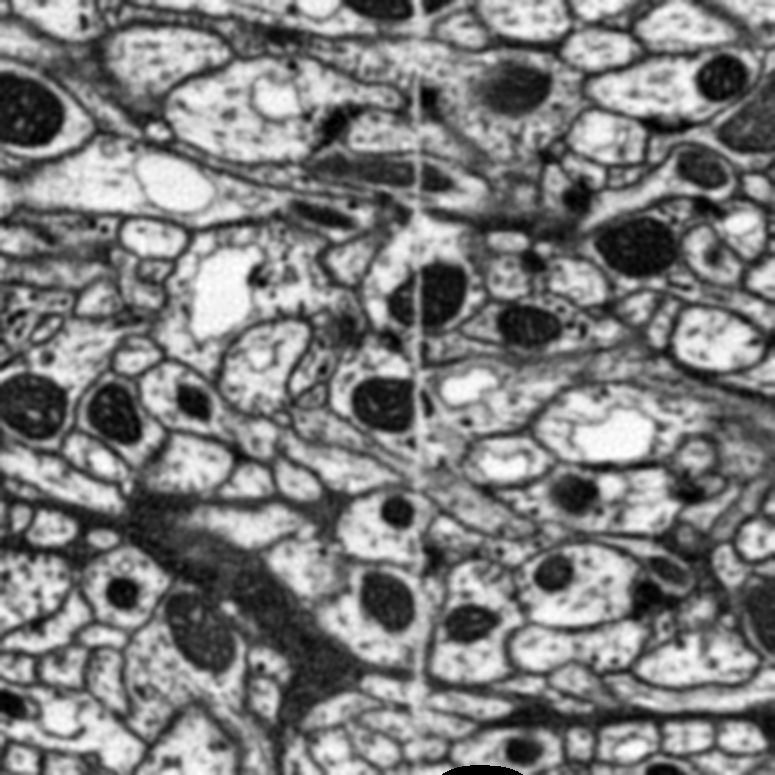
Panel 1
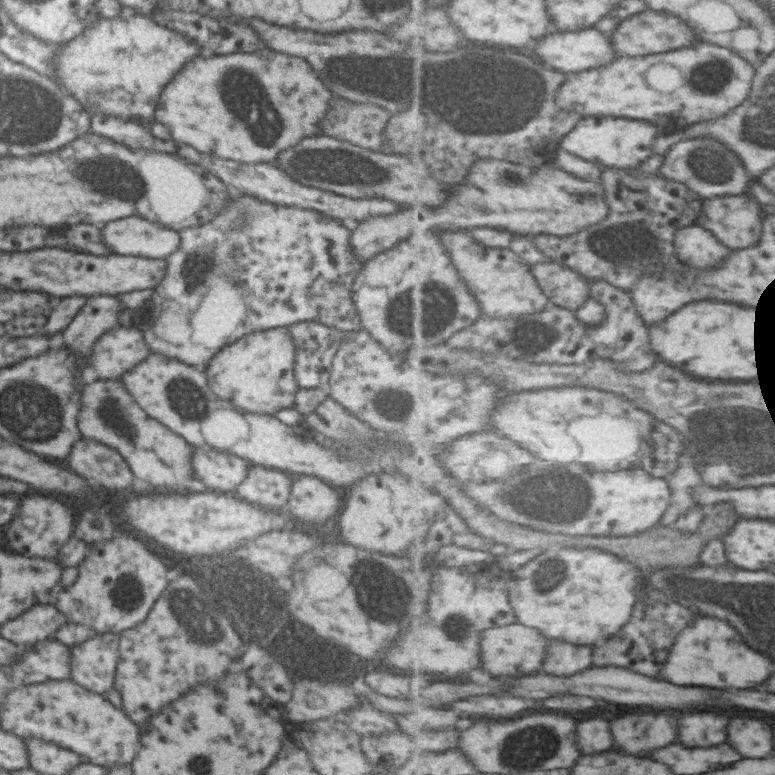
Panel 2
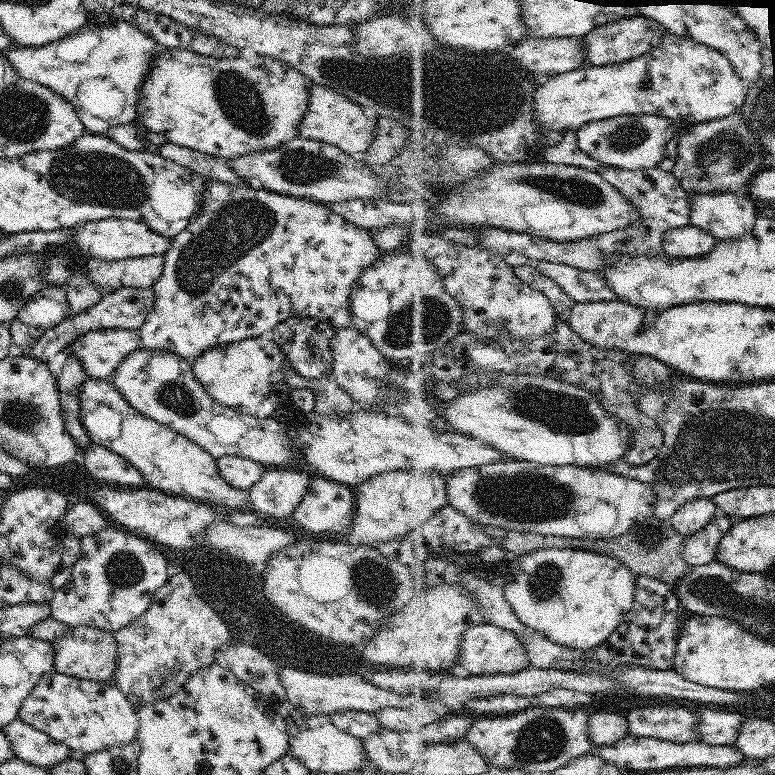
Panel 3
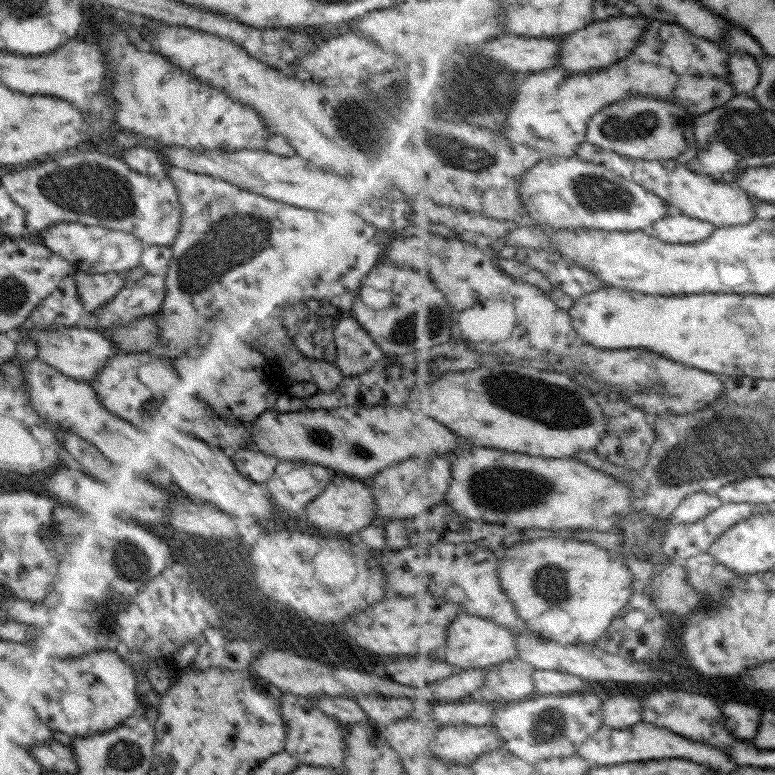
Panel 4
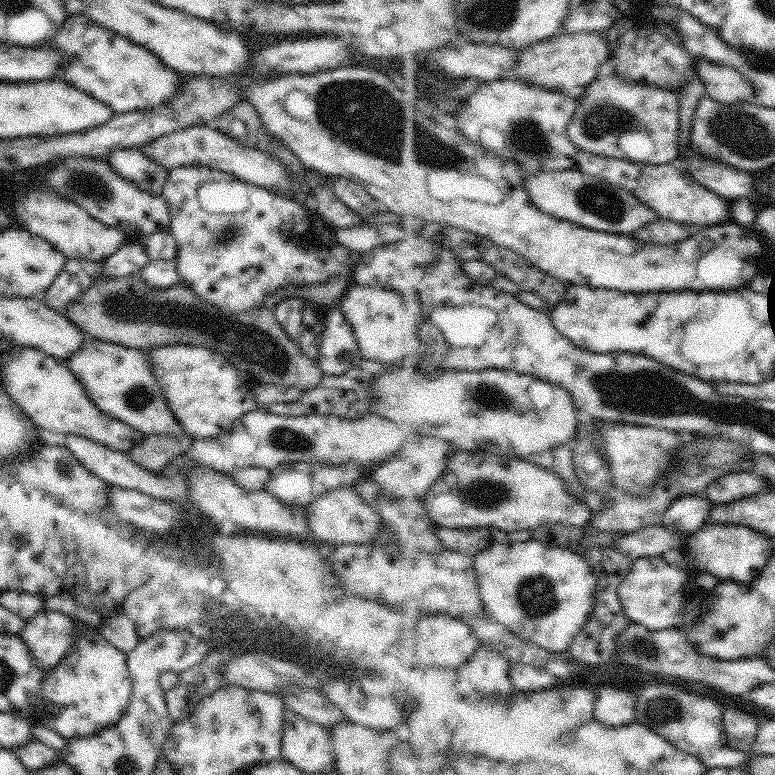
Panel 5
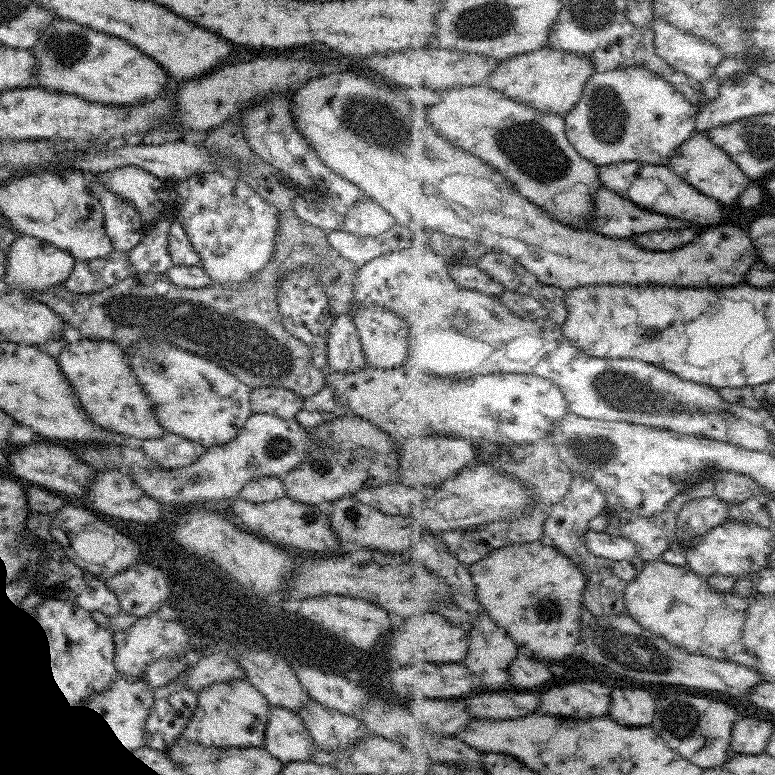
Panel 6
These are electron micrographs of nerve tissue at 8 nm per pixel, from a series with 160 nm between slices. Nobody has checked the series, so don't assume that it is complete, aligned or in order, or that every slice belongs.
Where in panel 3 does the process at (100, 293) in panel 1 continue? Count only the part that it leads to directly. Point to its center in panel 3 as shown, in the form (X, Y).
(69, 384)

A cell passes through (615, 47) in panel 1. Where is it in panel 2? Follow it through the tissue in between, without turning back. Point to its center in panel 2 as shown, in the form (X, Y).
(567, 52)

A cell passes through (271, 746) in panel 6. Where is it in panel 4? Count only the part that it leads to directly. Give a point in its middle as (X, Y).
(311, 738)

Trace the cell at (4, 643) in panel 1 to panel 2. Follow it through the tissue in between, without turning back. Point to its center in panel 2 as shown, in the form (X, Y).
(36, 625)

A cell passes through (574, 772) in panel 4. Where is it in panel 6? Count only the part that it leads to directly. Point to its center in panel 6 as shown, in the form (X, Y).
(508, 769)

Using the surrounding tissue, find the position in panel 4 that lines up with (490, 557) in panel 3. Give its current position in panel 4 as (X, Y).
(495, 550)

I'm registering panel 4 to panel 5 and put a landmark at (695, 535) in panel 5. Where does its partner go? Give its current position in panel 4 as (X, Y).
(709, 532)

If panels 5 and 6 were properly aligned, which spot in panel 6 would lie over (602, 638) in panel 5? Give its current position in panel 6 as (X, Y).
(611, 642)

